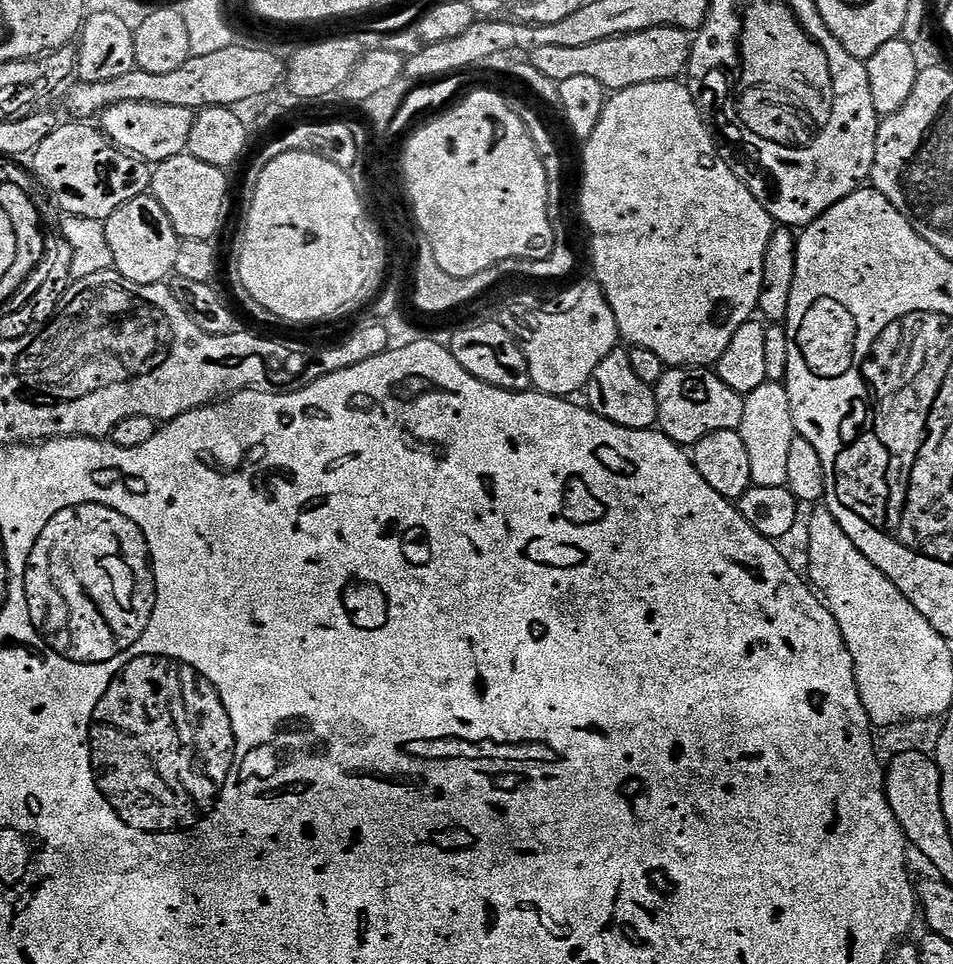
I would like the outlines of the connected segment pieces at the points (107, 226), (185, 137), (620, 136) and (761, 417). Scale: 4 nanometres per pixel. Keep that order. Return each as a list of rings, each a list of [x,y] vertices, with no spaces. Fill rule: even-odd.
[[[150,194],[130,198],[114,214],[103,221],[106,243],[110,245],[112,268],[122,278],[139,284],[162,284],[175,273],[174,261],[178,259],[181,238],[174,230],[174,222],[166,210]]]
[[[118,102],[101,112],[99,127],[115,147],[139,156],[155,166],[175,156],[187,153],[190,130],[196,121],[196,112],[186,106],[158,106],[150,102]]]
[[[680,80],[646,82],[642,86],[630,86],[626,90],[615,93],[605,103],[602,110],[602,118],[598,118],[598,126],[594,126],[594,134],[590,134],[590,138],[583,141],[582,148],[584,148],[584,185],[580,188],[580,212],[584,215],[584,224],[588,227],[589,234],[592,235],[592,268],[596,271],[594,280],[595,283],[600,285],[605,298],[607,298],[614,310],[614,318],[618,322],[618,330],[621,337],[625,341],[629,340],[629,342],[627,341],[629,345],[645,348],[646,350],[654,350],[654,354],[658,354],[658,358],[662,358],[662,362],[666,366],[673,368],[708,368],[709,366],[715,366],[722,358],[722,354],[726,354],[726,346],[730,346],[730,338],[734,338],[734,334],[738,334],[740,327],[757,315],[760,306],[760,295],[762,294],[762,266],[766,266],[766,250],[770,246],[770,238],[774,231],[772,216],[764,209],[762,202],[758,202],[758,198],[754,198],[754,194],[750,194],[747,186],[734,175],[727,160],[722,159],[720,150],[717,148],[711,132],[708,131],[704,124],[702,114],[690,94],[687,83]]]
[[[769,382],[758,386],[758,390],[744,397],[742,422],[738,431],[742,442],[746,442],[746,451],[750,454],[750,474],[753,485],[757,488],[762,486],[785,487],[790,442],[797,436],[790,414],[787,387],[780,382]]]

